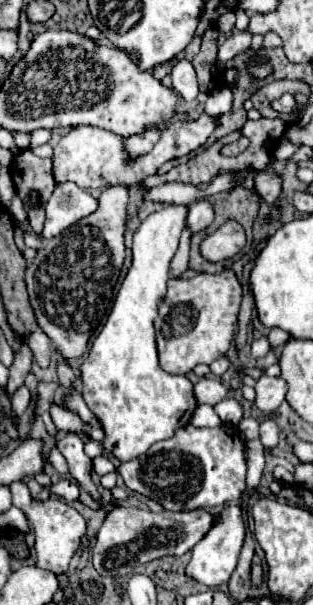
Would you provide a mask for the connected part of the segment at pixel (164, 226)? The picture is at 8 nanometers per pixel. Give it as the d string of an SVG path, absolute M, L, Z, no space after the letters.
M168 206L150 214L140 224L134 234L132 266L120 286L106 326L80 366L84 400L104 430L104 440L86 442L86 454L90 458L112 456L118 462L134 460L148 452L152 444L172 438L178 428L190 422L196 410L192 382L186 376L168 374L160 368L152 324L166 296L168 268L186 226L186 214L188 206Z

